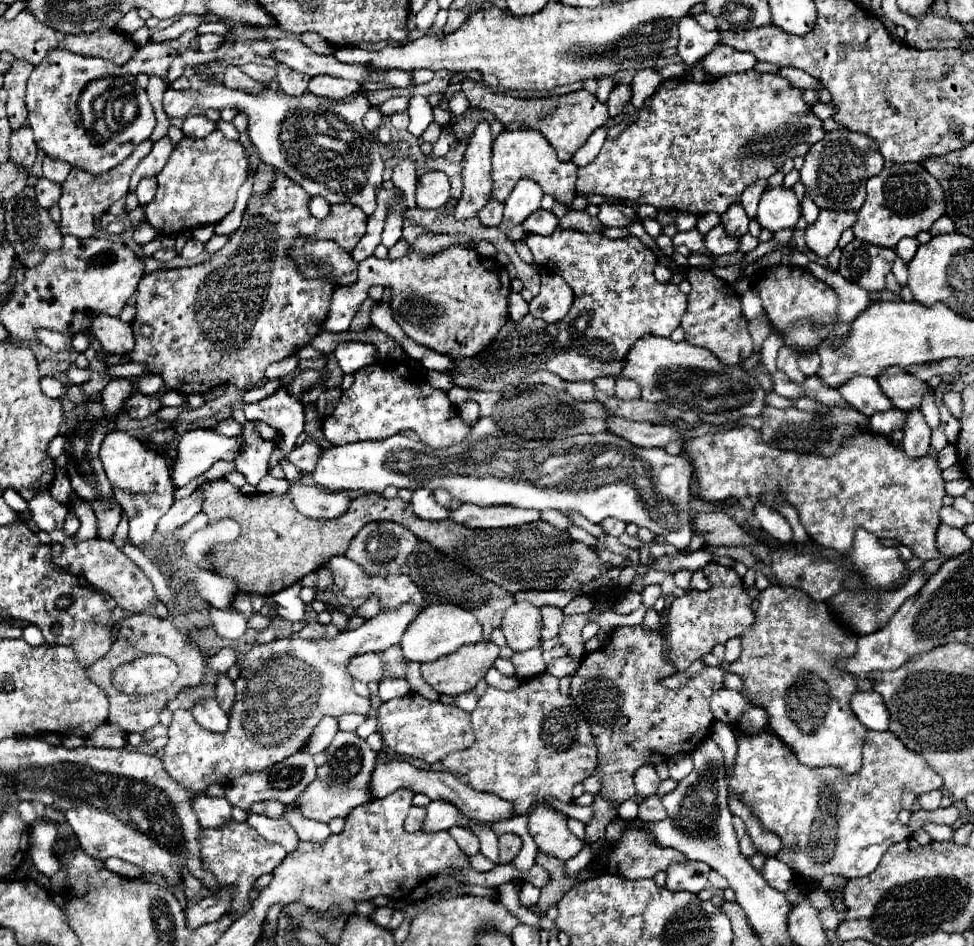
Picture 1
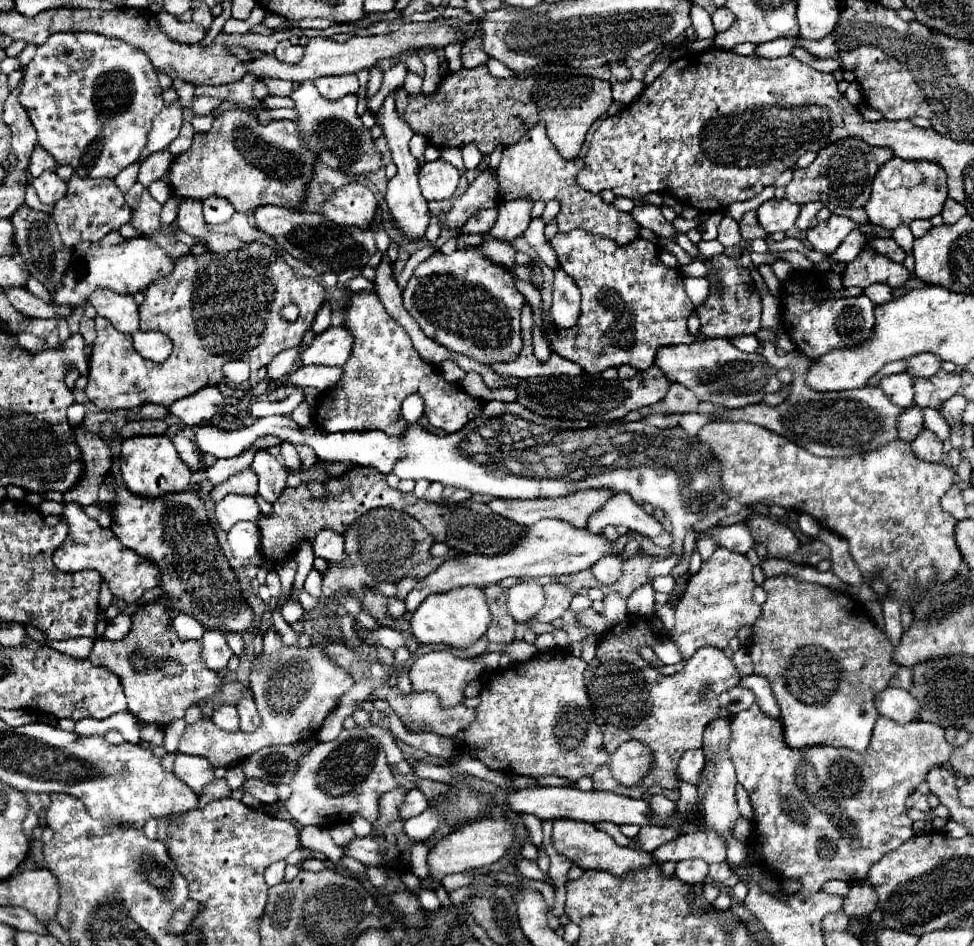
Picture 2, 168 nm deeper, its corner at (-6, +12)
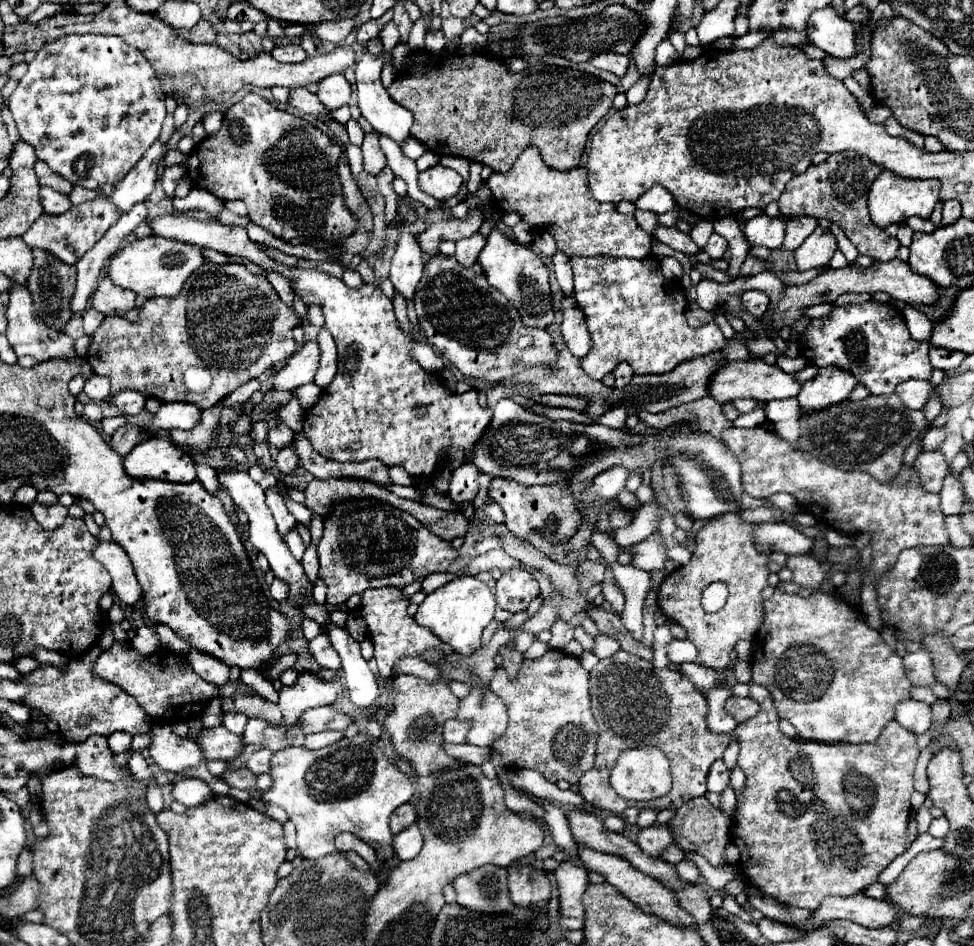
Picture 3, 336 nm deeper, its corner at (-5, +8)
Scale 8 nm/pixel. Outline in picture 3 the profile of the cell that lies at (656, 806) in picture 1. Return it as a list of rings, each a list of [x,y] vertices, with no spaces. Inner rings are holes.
[[[648,826],[638,832],[638,846],[642,848],[644,854],[652,858],[662,858],[662,852],[674,844],[670,828],[664,826]]]

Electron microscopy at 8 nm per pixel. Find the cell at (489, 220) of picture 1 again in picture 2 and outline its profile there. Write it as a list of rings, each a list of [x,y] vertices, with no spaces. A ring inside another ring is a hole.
[[[485,208],[485,210],[477,210],[467,224],[463,226],[463,232],[471,232],[471,234],[481,234],[481,232],[489,232],[489,228],[495,224],[497,220],[497,208]]]

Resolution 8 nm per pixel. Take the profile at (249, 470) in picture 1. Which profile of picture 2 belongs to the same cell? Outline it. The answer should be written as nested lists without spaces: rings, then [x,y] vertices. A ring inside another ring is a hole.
[[[261,448],[255,452],[255,460],[251,468],[259,476],[259,494],[263,496],[263,500],[267,502],[277,500],[277,496],[281,494],[281,488],[285,488],[285,480],[289,474],[287,468],[281,464],[281,460],[271,456],[267,448]]]

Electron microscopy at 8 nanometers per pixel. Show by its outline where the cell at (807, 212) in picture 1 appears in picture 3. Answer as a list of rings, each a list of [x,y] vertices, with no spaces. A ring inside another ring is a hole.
[[[832,224],[832,234],[834,234],[836,240],[838,240],[838,250],[848,258],[850,264],[854,264],[856,258],[858,258],[858,250],[850,244],[850,240],[844,236],[844,232],[840,232],[840,228],[836,228],[836,224]]]

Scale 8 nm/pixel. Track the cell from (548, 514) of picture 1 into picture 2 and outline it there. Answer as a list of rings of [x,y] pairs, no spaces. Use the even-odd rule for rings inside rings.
[[[625,492],[611,496],[611,500],[607,500],[607,504],[599,508],[597,512],[593,512],[587,520],[587,528],[597,534],[601,534],[603,526],[607,524],[613,524],[613,526],[623,524],[629,530],[645,534],[645,536],[657,536],[663,532],[663,526],[643,508],[637,508],[633,500],[625,496]]]

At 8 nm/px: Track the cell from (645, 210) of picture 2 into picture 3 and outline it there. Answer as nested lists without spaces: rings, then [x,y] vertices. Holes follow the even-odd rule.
[[[658,226],[656,228],[656,240],[668,244],[670,248],[674,250],[680,250],[684,254],[698,254],[700,248],[692,242],[690,234],[684,234],[680,232],[678,228],[664,228],[664,226]]]

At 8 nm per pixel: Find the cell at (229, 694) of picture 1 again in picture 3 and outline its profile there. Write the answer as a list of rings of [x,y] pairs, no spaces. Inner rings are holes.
[[[250,718],[246,724],[246,732],[244,732],[244,742],[246,744],[258,744],[264,746],[272,752],[286,748],[286,732],[282,728],[272,728],[268,722],[260,720],[260,718]]]

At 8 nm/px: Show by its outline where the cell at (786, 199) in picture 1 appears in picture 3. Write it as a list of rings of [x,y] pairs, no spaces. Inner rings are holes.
[[[760,214],[744,224],[744,238],[750,246],[764,246],[768,250],[774,250],[780,248],[784,242],[784,228],[786,224],[782,218]]]

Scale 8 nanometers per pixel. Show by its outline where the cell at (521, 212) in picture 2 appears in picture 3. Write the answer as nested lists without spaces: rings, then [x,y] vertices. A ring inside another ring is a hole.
[[[492,230],[484,250],[478,256],[478,262],[482,266],[486,280],[492,284],[492,288],[502,292],[508,298],[508,302],[518,310],[524,326],[546,328],[548,324],[552,324],[554,310],[552,310],[552,296],[550,296],[552,292],[548,284],[550,272],[538,254],[528,250],[528,246],[520,246],[508,240],[498,230]]]

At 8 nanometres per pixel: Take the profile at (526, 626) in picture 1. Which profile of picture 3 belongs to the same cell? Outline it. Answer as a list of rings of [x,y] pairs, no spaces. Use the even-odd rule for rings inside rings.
[[[526,568],[506,570],[496,580],[496,586],[494,586],[496,602],[512,614],[516,614],[520,610],[526,610],[530,600],[536,598],[538,594],[540,594],[538,582]]]

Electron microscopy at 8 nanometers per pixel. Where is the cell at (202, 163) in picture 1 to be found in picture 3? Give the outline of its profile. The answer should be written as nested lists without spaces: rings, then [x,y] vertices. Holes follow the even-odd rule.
[[[248,92],[240,102],[224,112],[224,124],[218,134],[204,138],[188,160],[188,176],[196,186],[204,186],[218,198],[242,200],[248,218],[282,240],[318,238],[324,242],[344,242],[358,228],[358,218],[344,204],[342,184],[338,180],[338,160],[342,148],[318,126],[290,112],[274,108],[262,96]]]

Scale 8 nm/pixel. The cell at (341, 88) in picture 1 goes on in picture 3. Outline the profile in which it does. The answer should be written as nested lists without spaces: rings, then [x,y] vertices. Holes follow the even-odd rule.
[[[332,74],[320,82],[320,90],[316,96],[322,100],[322,104],[328,104],[328,108],[336,110],[350,102],[350,94],[352,88],[344,74]]]

